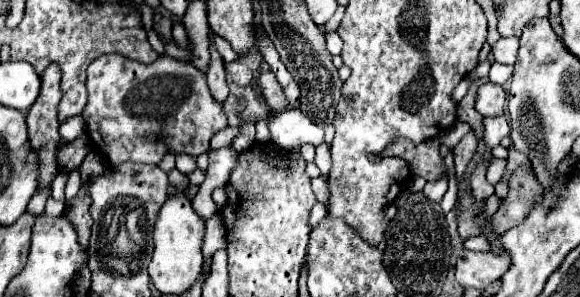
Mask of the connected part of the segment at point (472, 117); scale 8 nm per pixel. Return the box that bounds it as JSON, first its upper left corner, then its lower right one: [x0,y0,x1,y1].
[457,78,488,134]

